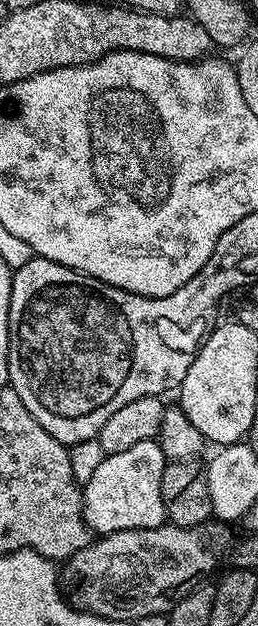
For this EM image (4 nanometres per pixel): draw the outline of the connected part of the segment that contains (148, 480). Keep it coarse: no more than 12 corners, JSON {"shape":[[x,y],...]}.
{"shape":[[156,440],[105,455],[83,485],[94,534],[166,524]]}

